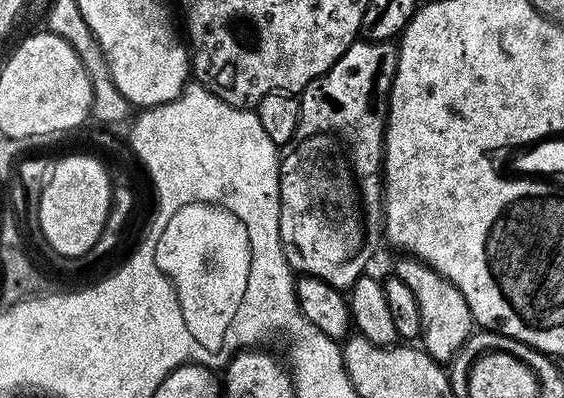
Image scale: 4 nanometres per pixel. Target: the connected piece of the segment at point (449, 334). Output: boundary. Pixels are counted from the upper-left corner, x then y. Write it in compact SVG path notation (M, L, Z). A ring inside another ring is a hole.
M404 254L399 258L401 260L394 268L394 275L402 278L402 282L410 286L414 298L418 298L418 310L422 313L420 340L423 351L437 362L451 361L474 331L472 311L470 306L466 306L466 298L460 293L458 286L454 286L445 276L438 274L415 256Z

